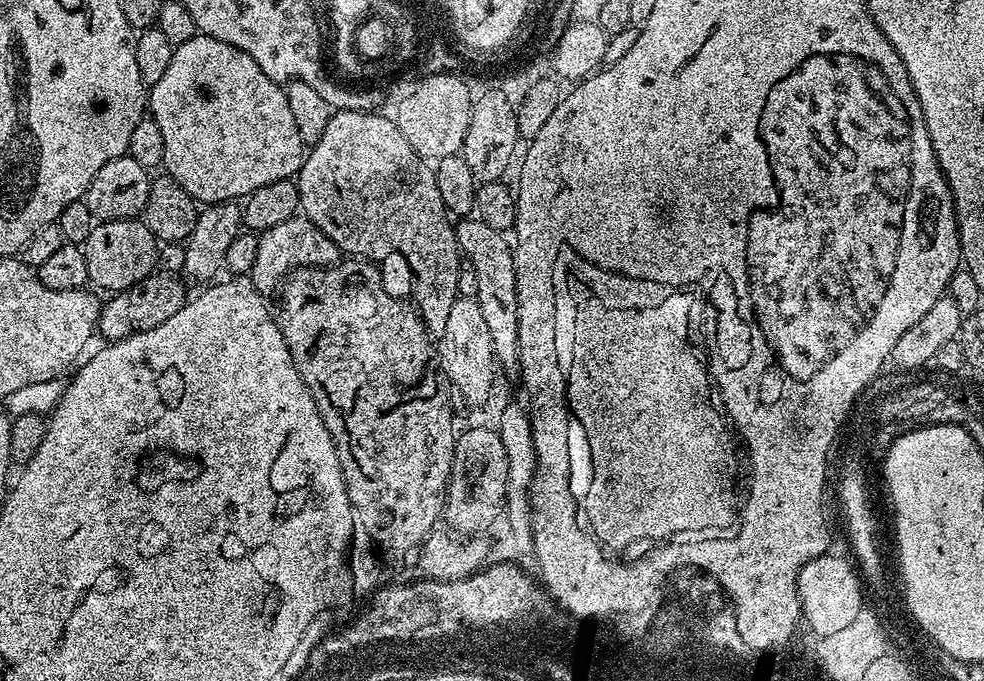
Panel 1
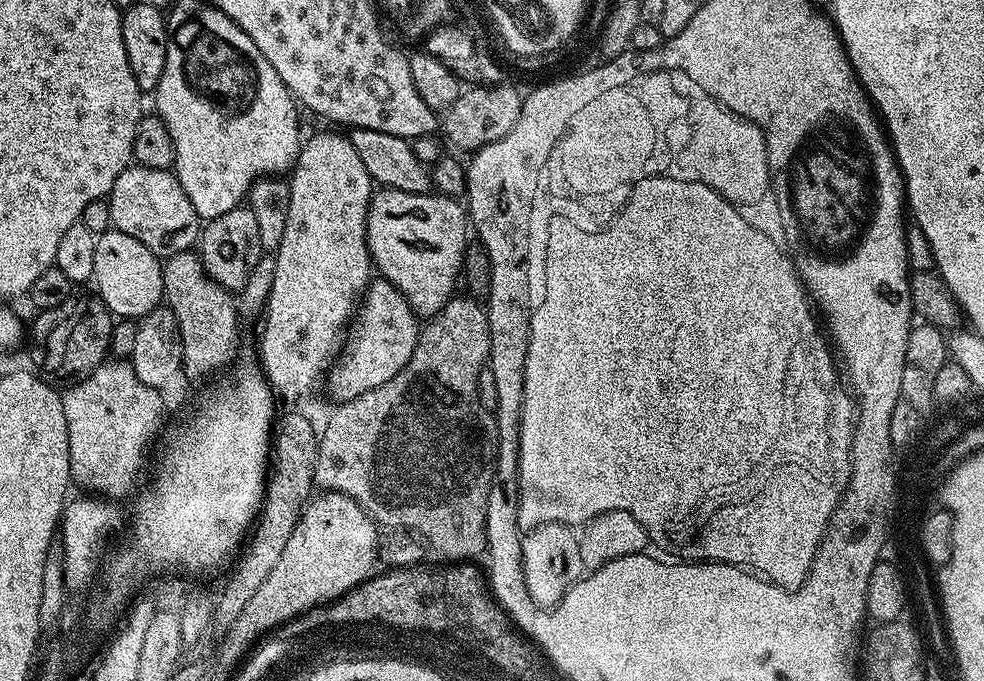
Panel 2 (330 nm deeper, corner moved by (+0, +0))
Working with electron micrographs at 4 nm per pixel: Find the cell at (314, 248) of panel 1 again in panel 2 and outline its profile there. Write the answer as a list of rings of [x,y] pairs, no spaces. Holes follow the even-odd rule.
[[[373,279],[362,297],[350,335],[336,363],[328,369],[326,392],[333,396],[333,401],[343,402],[366,394],[366,390],[374,390],[374,386],[382,386],[382,382],[390,382],[390,378],[410,362],[421,331],[421,321],[404,295],[388,280]]]

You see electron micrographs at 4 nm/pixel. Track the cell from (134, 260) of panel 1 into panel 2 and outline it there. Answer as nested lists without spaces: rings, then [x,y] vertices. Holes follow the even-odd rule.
[[[109,230],[96,237],[94,246],[95,295],[116,318],[143,318],[164,300],[164,269],[161,257],[155,256],[138,238]]]

